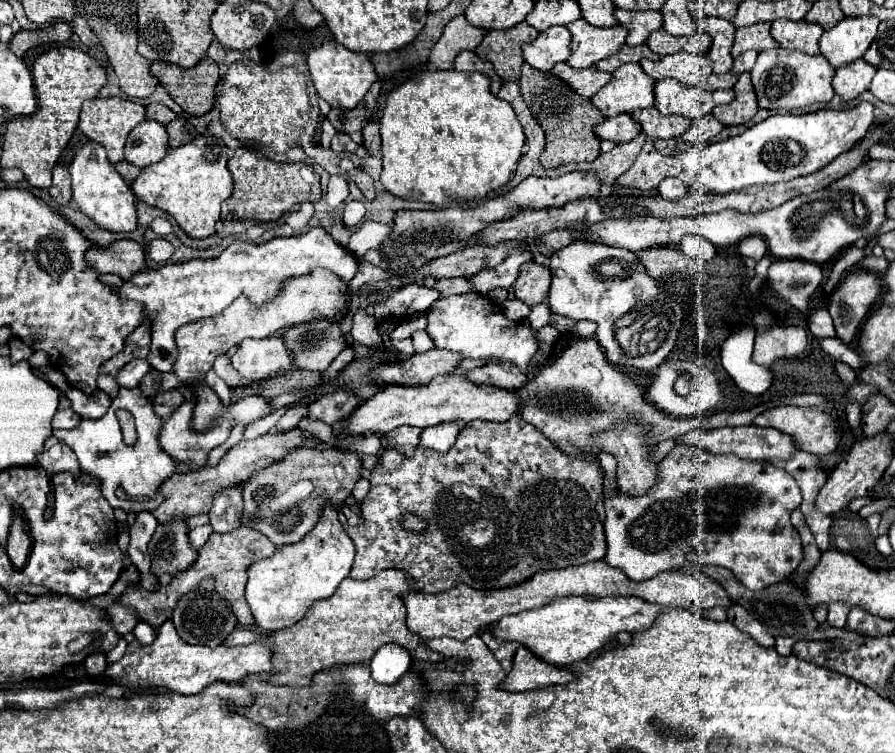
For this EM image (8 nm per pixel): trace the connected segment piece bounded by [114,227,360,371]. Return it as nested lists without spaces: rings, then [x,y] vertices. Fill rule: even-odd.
[[[314,227],[302,235],[296,237],[276,237],[268,243],[262,245],[254,245],[254,243],[244,243],[244,241],[234,241],[232,245],[228,245],[220,257],[216,259],[192,259],[186,263],[176,263],[176,265],[162,265],[158,269],[146,269],[140,271],[136,277],[132,275],[130,279],[122,281],[120,287],[116,287],[116,295],[124,301],[136,301],[144,307],[142,317],[146,323],[150,323],[150,353],[148,353],[148,363],[152,369],[158,371],[172,371],[172,363],[176,359],[176,345],[174,345],[174,333],[178,327],[188,325],[188,323],[196,323],[200,319],[214,319],[218,317],[234,299],[238,297],[246,297],[254,307],[264,307],[266,303],[270,303],[276,293],[280,291],[280,287],[284,287],[284,283],[288,279],[300,277],[300,275],[308,275],[310,271],[324,267],[330,269],[334,275],[340,277],[342,283],[350,283],[354,279],[354,275],[360,269],[358,259],[340,243],[334,241],[334,237],[324,229],[324,227]]]

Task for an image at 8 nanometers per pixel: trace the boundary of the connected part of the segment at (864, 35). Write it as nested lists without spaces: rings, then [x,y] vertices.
[[[844,17],[836,27],[822,33],[820,53],[834,69],[860,59],[876,37],[878,23],[876,17]]]

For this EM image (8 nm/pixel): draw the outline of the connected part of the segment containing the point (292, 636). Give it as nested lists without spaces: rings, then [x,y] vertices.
[[[386,569],[368,581],[356,581],[352,577],[344,579],[344,583],[336,589],[330,599],[316,601],[310,611],[288,629],[280,629],[274,633],[260,633],[246,627],[236,627],[224,641],[224,645],[248,645],[248,643],[274,643],[272,653],[272,669],[276,673],[270,675],[270,683],[276,685],[308,685],[310,677],[322,669],[330,669],[340,663],[362,663],[370,661],[372,655],[386,643],[398,643],[408,649],[420,661],[444,663],[444,655],[428,649],[426,639],[418,633],[412,633],[406,627],[406,607],[402,601],[402,593],[418,591],[414,589],[414,579],[400,569]]]

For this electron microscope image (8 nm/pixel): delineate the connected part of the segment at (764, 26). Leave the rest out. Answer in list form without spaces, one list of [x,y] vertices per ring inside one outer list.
[[[756,23],[748,27],[738,27],[736,29],[736,39],[732,47],[732,55],[738,57],[740,53],[754,49],[754,51],[764,51],[764,49],[776,49],[778,43],[770,35],[770,23]]]

